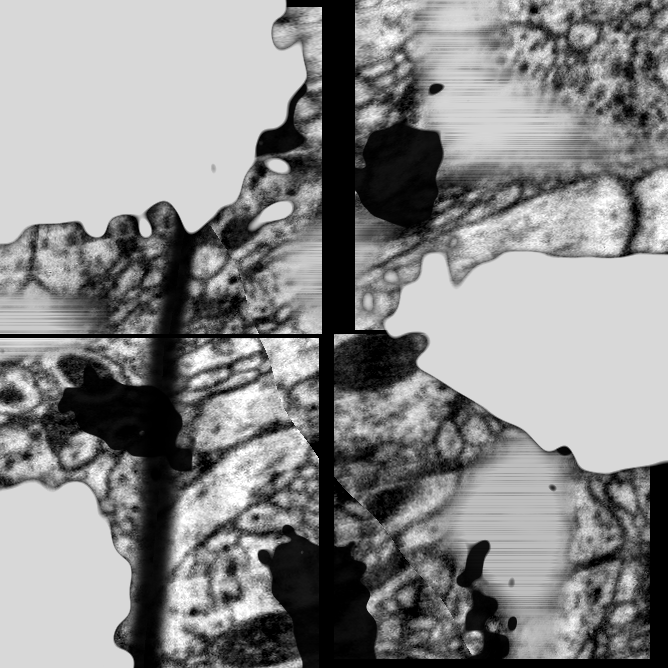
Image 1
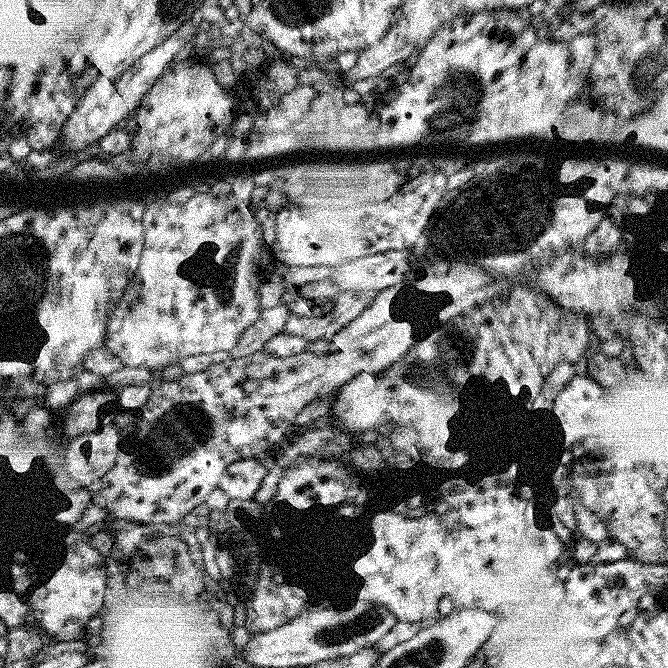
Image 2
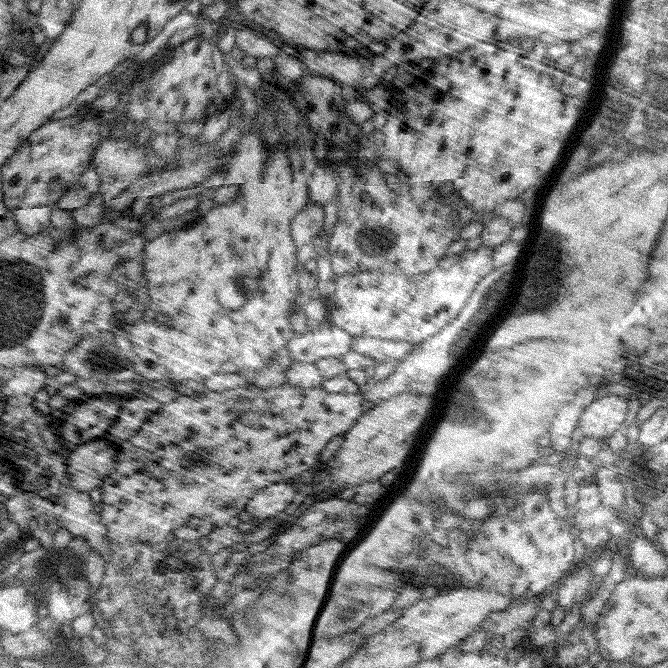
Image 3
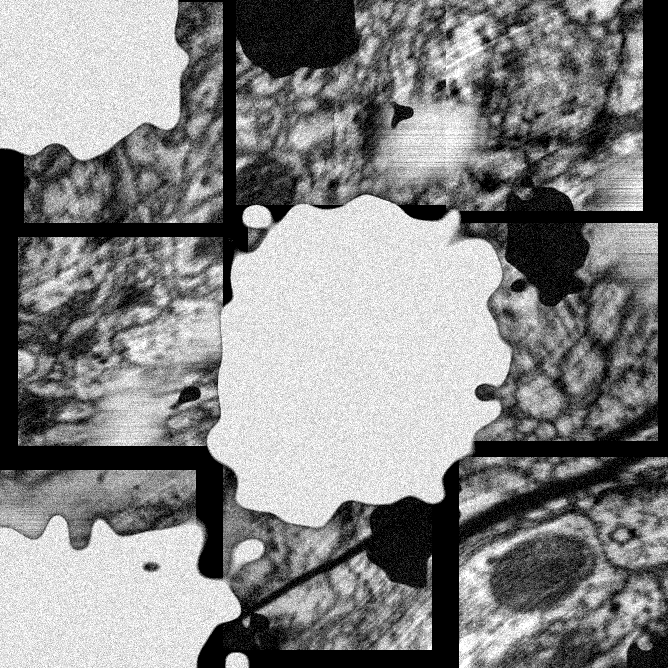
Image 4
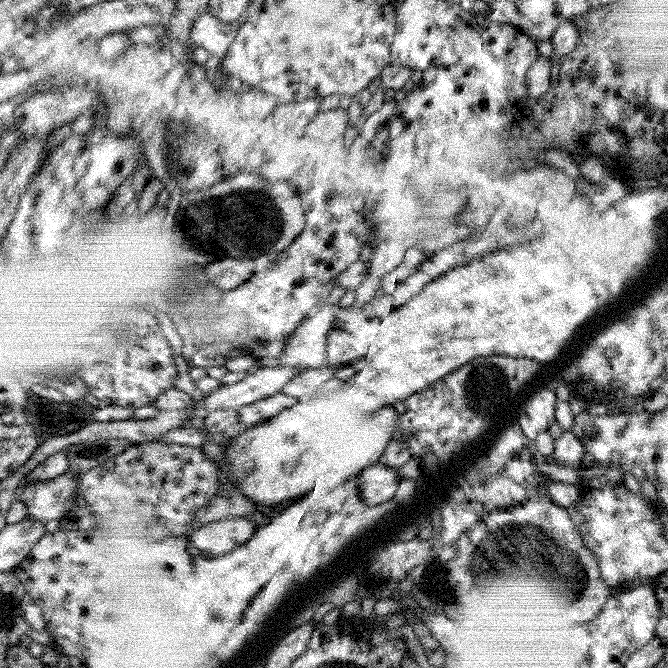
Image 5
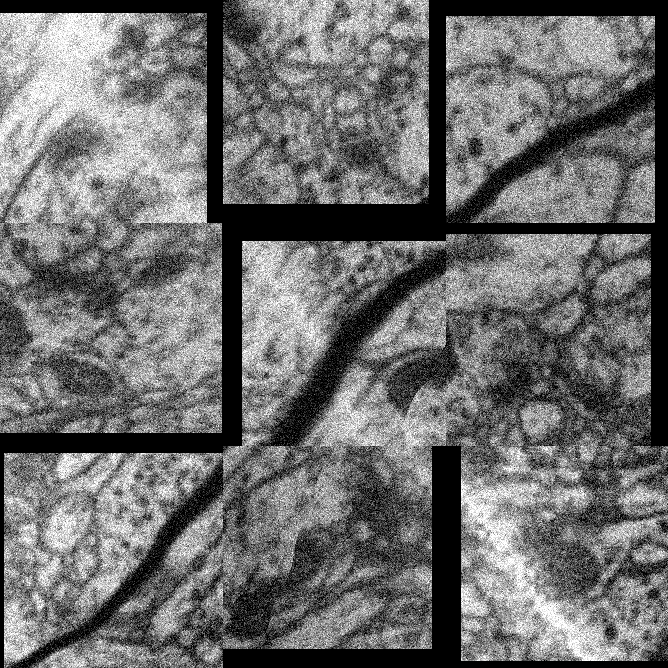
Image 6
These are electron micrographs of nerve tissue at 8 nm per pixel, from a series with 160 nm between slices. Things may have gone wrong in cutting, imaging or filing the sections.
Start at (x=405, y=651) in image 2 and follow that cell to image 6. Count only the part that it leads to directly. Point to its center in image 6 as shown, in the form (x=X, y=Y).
(x=315, y=635)

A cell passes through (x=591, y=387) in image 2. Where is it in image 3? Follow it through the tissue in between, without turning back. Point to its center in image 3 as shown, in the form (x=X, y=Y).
(x=605, y=416)

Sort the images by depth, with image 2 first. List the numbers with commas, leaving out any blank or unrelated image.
2, 3, 6, 1, 5, 4

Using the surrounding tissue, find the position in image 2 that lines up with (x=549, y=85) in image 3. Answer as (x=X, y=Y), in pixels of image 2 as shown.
(x=528, y=56)

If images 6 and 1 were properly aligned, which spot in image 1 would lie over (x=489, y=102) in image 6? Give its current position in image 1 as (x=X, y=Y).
(x=512, y=53)

